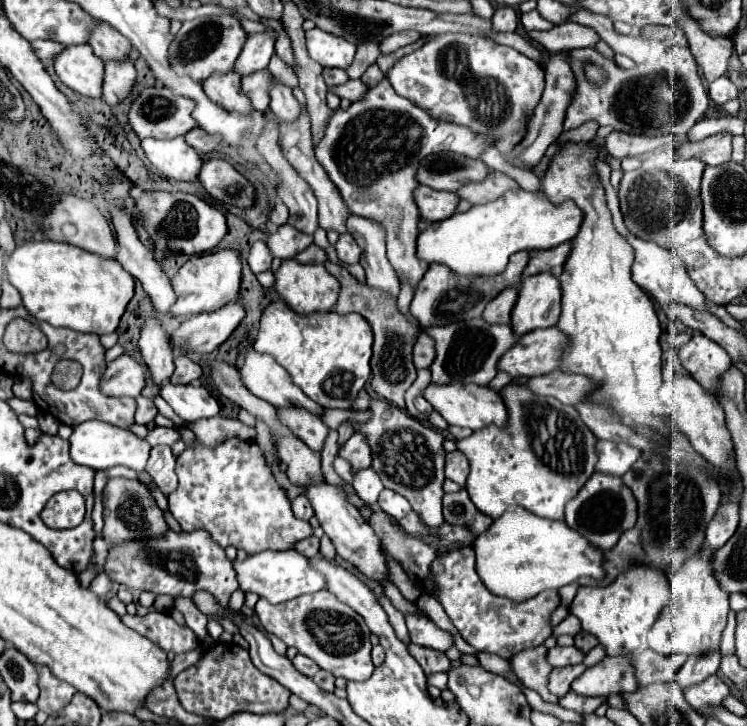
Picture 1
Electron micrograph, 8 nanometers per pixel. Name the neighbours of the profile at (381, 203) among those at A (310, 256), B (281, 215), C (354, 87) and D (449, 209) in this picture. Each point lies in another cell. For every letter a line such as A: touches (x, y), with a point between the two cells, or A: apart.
A: apart
B: apart
C: touches (362, 98)
D: touches (417, 207)

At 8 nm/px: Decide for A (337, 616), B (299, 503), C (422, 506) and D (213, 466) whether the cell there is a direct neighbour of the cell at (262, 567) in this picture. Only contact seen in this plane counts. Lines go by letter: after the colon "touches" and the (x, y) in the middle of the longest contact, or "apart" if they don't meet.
A: touches (291, 599)
B: apart
C: apart
D: touches (271, 549)

